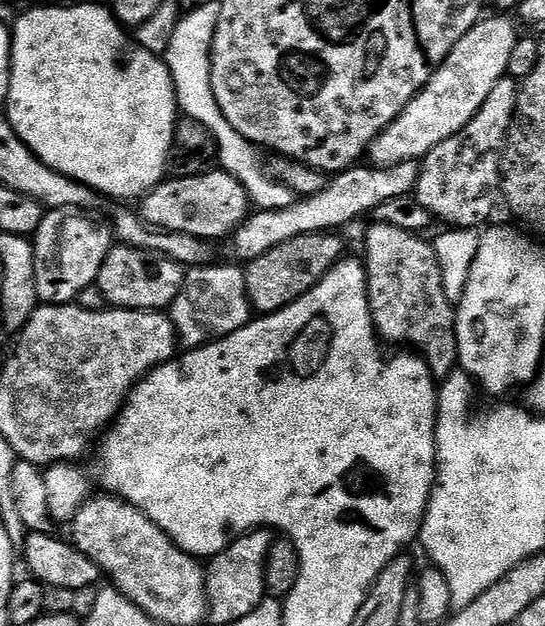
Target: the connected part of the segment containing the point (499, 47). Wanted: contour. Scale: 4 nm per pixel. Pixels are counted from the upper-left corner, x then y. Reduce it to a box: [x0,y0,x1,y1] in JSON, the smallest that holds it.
[368,16,520,168]

